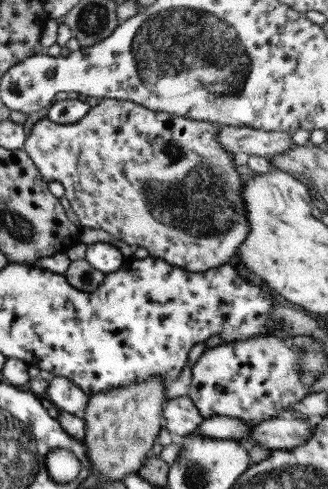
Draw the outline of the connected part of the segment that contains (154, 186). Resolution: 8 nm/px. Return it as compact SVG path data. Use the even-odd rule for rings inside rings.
M102 98L95 107L90 108L82 119L75 124L57 124L47 117L40 118L26 138L23 150L38 168L39 174L47 181L60 181L65 187L64 201L71 206L78 216L80 227L102 230L112 234L116 239L131 246L145 247L150 256L154 256L170 265L184 268L189 272L203 272L228 264L239 251L242 241L246 239L248 225L246 204L242 197L244 175L236 170L234 155L225 151L218 141L218 124L183 118L166 112L152 111L150 108L123 99Z

